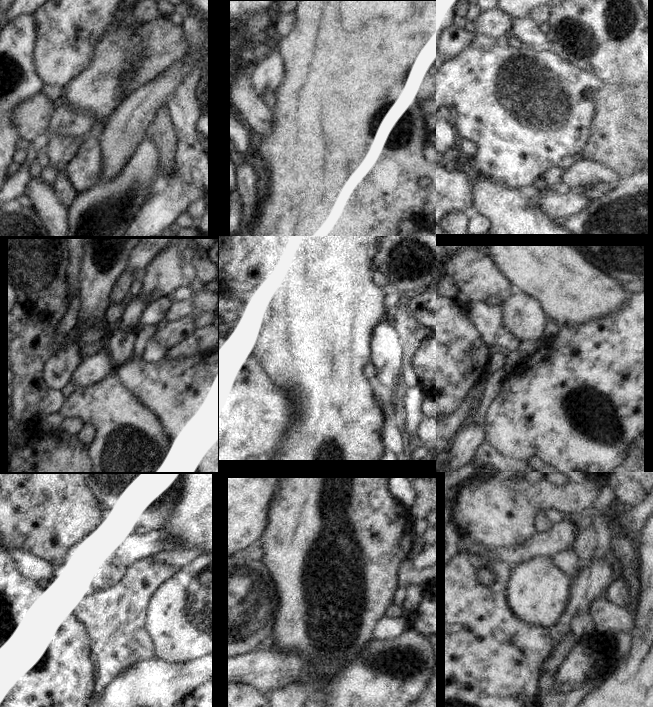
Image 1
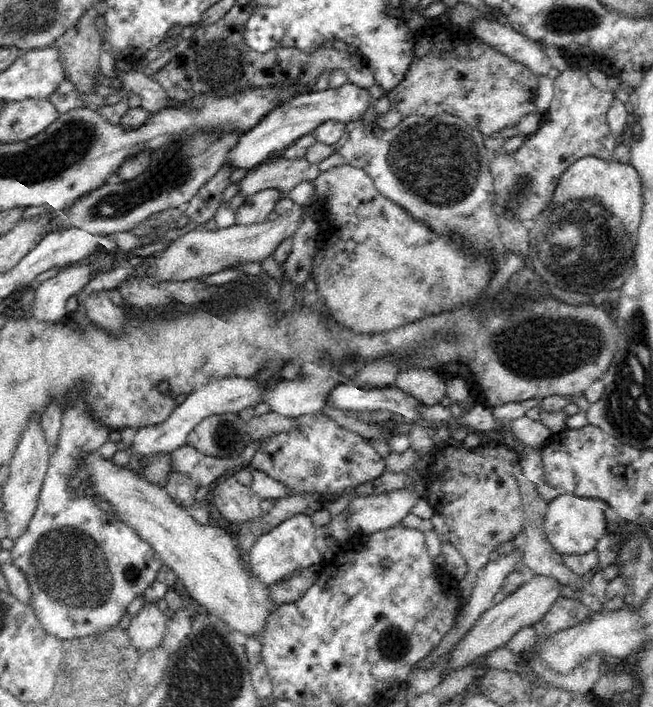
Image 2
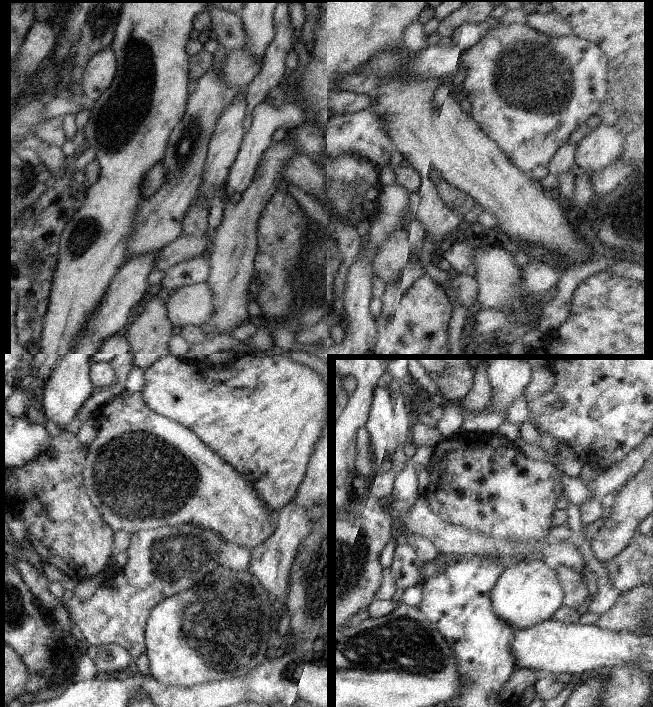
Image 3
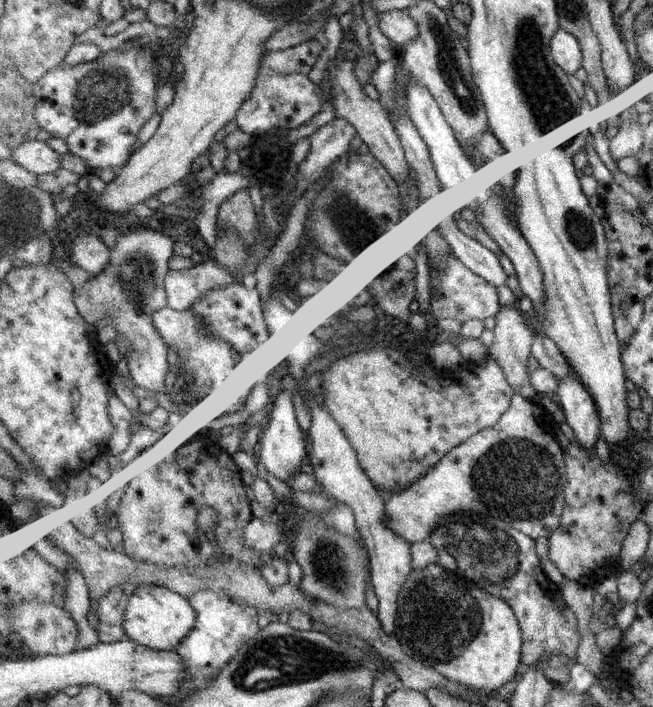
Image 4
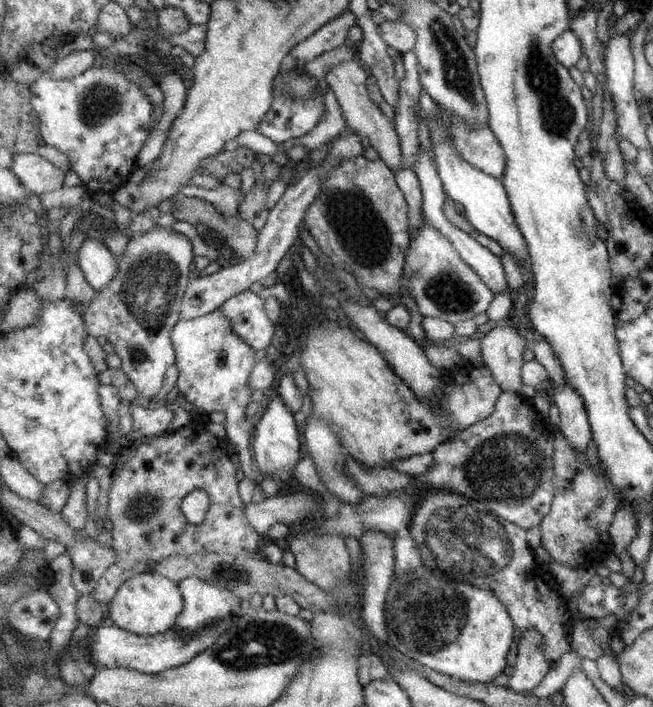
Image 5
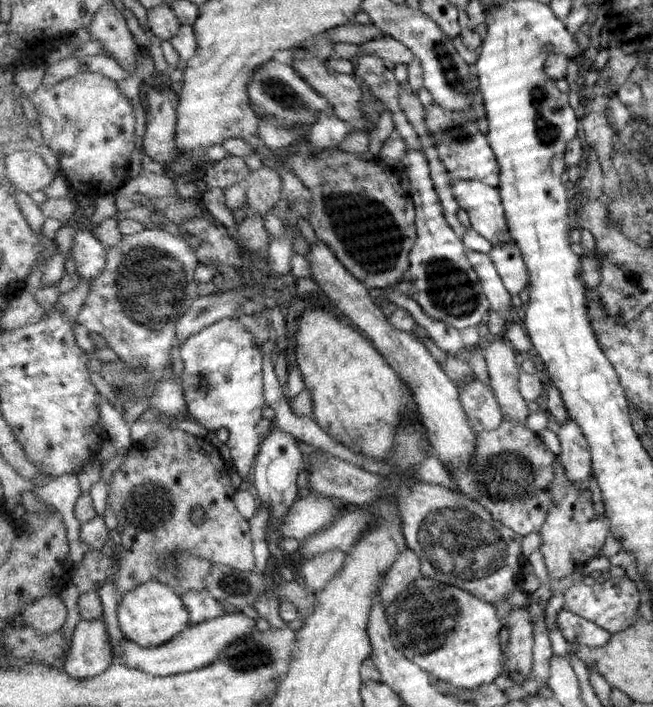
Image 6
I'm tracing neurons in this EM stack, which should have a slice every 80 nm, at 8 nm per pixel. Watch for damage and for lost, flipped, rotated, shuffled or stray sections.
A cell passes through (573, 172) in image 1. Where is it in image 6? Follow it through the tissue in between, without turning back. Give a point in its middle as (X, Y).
(30, 173)

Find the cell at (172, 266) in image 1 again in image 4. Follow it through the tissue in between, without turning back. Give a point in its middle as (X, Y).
(512, 344)

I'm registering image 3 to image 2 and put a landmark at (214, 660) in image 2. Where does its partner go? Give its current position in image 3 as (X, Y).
(625, 221)

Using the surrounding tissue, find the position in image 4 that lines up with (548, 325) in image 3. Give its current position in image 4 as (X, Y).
(97, 318)

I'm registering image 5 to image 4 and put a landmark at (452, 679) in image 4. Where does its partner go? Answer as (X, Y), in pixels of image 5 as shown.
(440, 670)

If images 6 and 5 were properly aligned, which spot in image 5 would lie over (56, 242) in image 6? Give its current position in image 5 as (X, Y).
(64, 245)

